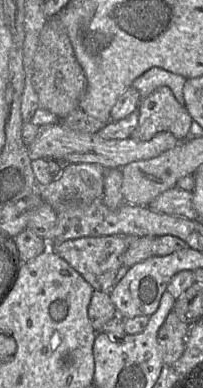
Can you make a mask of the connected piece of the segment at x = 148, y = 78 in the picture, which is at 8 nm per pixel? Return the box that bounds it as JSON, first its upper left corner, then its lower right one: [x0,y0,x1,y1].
[132,67,186,106]

